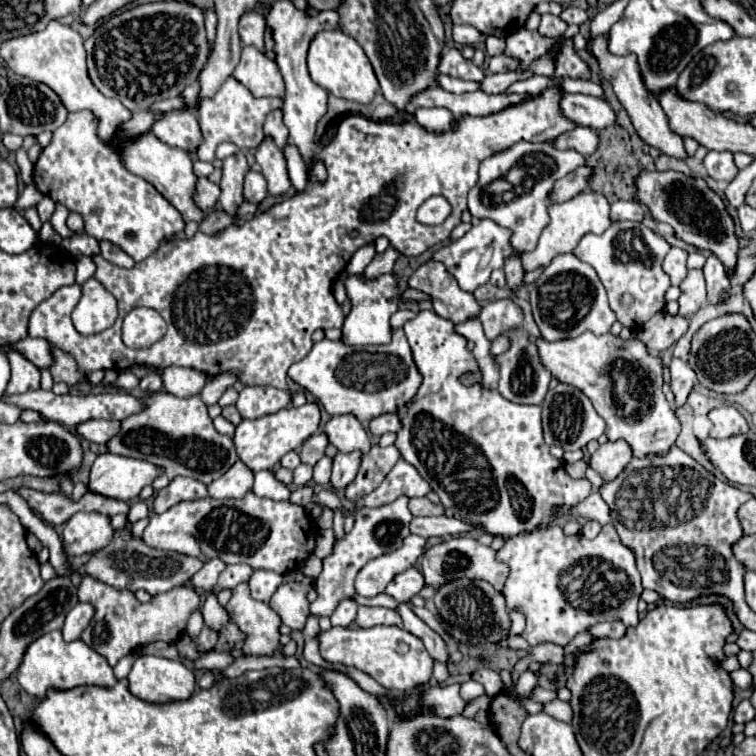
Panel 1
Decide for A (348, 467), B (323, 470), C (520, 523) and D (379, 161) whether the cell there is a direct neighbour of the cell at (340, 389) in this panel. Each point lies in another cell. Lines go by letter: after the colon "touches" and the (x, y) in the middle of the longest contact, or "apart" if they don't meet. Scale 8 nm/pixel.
A: apart
B: apart
C: touches (416, 366)
D: touches (300, 360)

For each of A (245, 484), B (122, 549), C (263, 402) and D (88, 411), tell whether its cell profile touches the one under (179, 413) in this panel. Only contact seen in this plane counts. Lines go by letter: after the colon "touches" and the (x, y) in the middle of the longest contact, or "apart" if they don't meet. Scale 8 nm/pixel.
A: touches (222, 473)
B: apart
C: apart
D: touches (135, 412)

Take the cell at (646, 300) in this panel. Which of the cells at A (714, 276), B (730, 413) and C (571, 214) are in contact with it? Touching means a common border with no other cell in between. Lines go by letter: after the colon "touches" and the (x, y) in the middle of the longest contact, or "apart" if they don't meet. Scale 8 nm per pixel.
A: apart
B: apart
C: touches (590, 232)

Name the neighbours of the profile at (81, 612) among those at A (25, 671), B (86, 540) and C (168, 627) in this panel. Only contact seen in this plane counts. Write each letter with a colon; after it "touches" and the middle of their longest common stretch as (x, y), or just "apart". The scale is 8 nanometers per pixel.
A: touches (67, 640)
B: apart
C: touches (92, 615)

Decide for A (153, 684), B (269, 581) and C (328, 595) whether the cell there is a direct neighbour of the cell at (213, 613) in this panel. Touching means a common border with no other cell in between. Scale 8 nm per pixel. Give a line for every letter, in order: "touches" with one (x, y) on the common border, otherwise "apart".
A: apart
B: apart
C: apart

